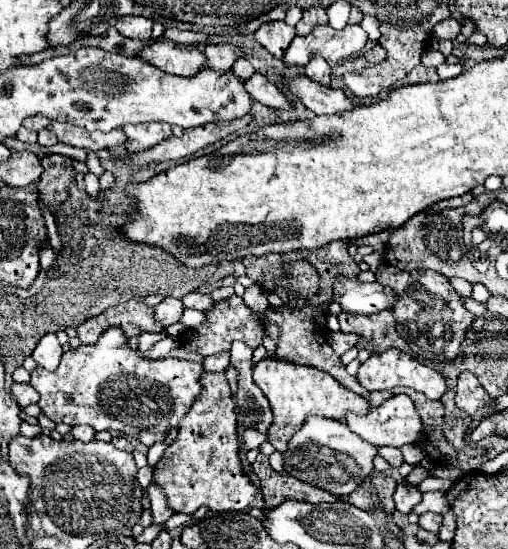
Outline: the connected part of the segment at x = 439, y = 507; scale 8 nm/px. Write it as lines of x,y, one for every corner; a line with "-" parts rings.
428,491
422,495
422,503
416,507
414,513
422,515
422,513
446,513
450,509
448,501
446,501
446,491

